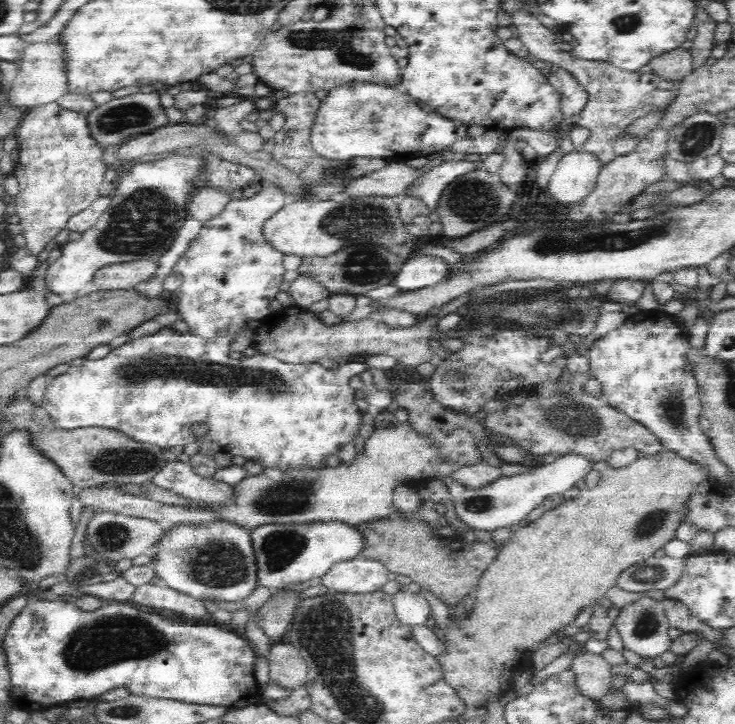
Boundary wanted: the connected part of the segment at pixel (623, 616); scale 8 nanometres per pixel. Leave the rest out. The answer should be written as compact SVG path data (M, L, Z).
M642 596L636 602L620 608L618 616L613 620L613 626L619 632L623 645L630 652L636 652L643 658L653 659L669 650L672 639L668 635L670 630L669 620L667 619L665 608L658 600Z

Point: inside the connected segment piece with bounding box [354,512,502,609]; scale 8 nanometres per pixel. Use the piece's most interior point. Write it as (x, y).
(403, 543)

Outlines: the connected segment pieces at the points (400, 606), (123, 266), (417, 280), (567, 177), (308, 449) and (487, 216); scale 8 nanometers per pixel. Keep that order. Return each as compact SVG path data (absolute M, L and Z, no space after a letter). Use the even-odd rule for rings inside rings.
M401 592L391 596L396 618L405 625L426 624L430 605L419 593Z
M140 260L102 266L93 276L91 288L100 290L130 290L152 278L156 261Z
M425 255L410 256L398 268L392 285L398 290L410 291L422 286L430 286L440 282L448 274L448 266L444 260Z
M571 152L563 155L548 182L544 195L546 200L560 202L568 208L580 204L596 188L600 168L596 157L588 153Z
M161 327L162 330L156 330L152 334L142 335L129 341L126 341L120 347L112 349L104 358L83 361L82 363L72 363L68 370L54 378L47 385L44 398L42 398L41 406L46 409L51 421L64 430L100 428L122 433L132 440L140 443L148 443L148 445L158 446L162 451L170 451L170 448L176 446L186 446L190 442L215 441L222 448L228 448L233 456L242 456L246 460L258 461L262 467L304 467L305 464L316 464L316 467L324 466L325 457L329 455L337 455L339 448L352 442L353 437L357 433L361 422L361 411L356 406L354 397L355 388L350 384L350 378L354 374L360 374L367 370L366 364L362 359L355 359L345 364L336 366L335 368L325 368L317 362L308 363L287 363L282 359L278 359L275 355L264 354L258 350L253 356L246 357L245 360L230 358L230 345L234 341L232 338L224 338L218 336L214 340L205 341L203 338L188 333L178 333L172 330L172 327ZM194 422L206 422L209 425L209 432L204 436L203 440L199 440L193 435L190 426Z
M473 169L462 174L444 188L436 206L444 237L466 237L486 229L492 223L504 222L510 206L514 204L514 192L502 184L498 175L488 171Z

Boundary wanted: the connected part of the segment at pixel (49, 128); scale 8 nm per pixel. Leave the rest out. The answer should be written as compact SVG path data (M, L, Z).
M51 102L45 104L44 106L40 106L38 108L34 108L28 111L23 116L23 120L19 127L15 130L14 135L18 140L18 154L19 160L14 164L13 173L16 175L18 180L19 188L18 192L16 192L16 196L14 197L15 208L16 208L16 216L19 218L20 226L22 226L22 234L26 239L25 245L30 249L32 255L37 257L42 250L49 248L53 245L53 239L58 232L64 230L66 228L66 224L68 219L74 215L78 214L80 211L83 211L85 208L88 208L98 197L99 197L99 188L102 184L104 174L107 171L108 167L102 162L101 156L105 152L102 150L96 143L92 142L92 137L88 136L88 128L86 118L80 113L76 113L72 110L63 110L58 103Z

